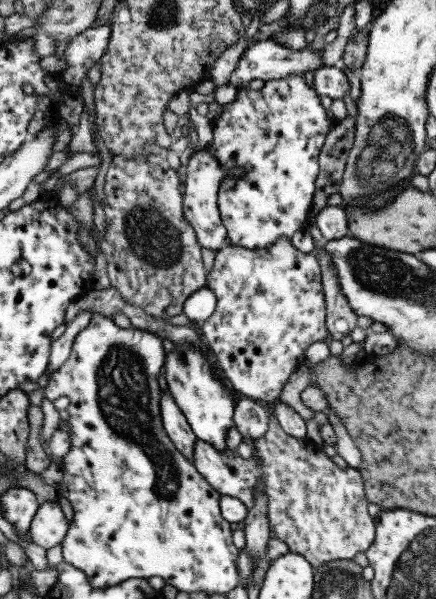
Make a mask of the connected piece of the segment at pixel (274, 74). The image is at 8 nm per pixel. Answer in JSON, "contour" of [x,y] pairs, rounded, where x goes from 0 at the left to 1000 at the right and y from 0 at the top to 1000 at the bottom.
{"contour":[[[606,65],[569,75],[569,82],[555,95],[546,98],[541,115],[528,122],[518,140],[539,145],[567,144],[567,137],[578,132],[587,134],[638,134],[656,130],[663,124],[695,124],[718,120],[741,110],[734,85],[709,83],[704,78],[686,85],[670,85],[628,67]]]}

